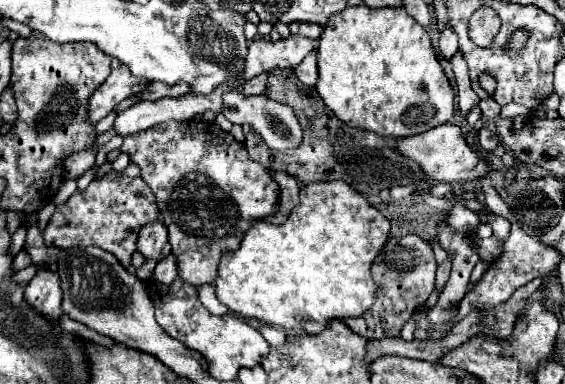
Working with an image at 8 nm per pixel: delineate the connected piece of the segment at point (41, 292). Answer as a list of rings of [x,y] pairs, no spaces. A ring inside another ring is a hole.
[[[38,266],[36,276],[24,290],[24,298],[28,300],[28,304],[34,304],[34,308],[40,308],[44,316],[52,316],[52,320],[56,320],[56,316],[62,316],[60,276],[46,266]]]

